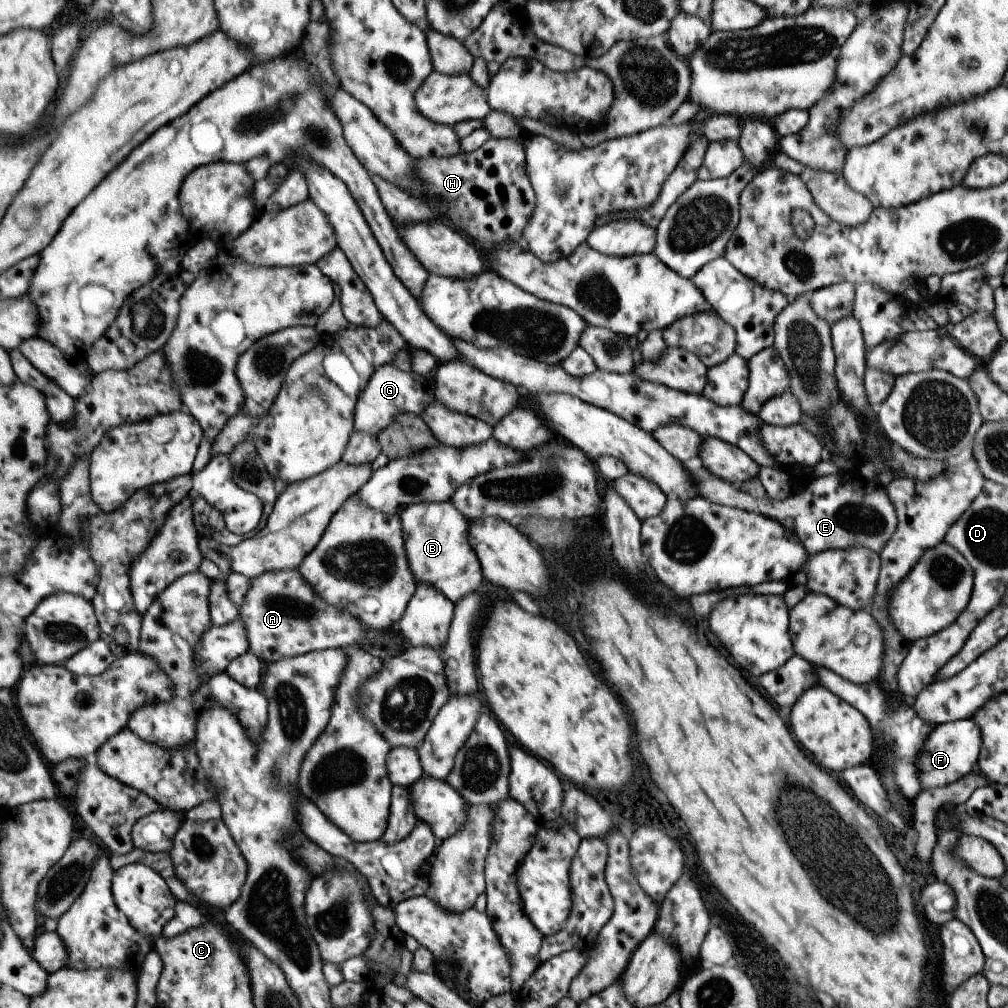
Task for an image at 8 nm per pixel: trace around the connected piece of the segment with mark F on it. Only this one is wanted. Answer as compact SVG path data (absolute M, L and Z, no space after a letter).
M971 718L934 726L933 730L927 734L915 760L917 780L921 788L929 790L929 788L949 786L958 778L969 774L972 772L973 764L977 762L979 750L981 750L981 732L977 723Z

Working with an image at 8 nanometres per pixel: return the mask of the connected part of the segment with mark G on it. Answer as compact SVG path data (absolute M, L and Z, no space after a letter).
M384 364L376 367L371 374L367 386L361 390L361 394L355 401L353 411L353 431L363 432L363 434L376 434L389 426L389 422L397 416L399 412L409 412L411 414L421 414L427 404L431 404L434 396L434 381L425 380L425 377L415 374L412 371L403 372L392 364Z

